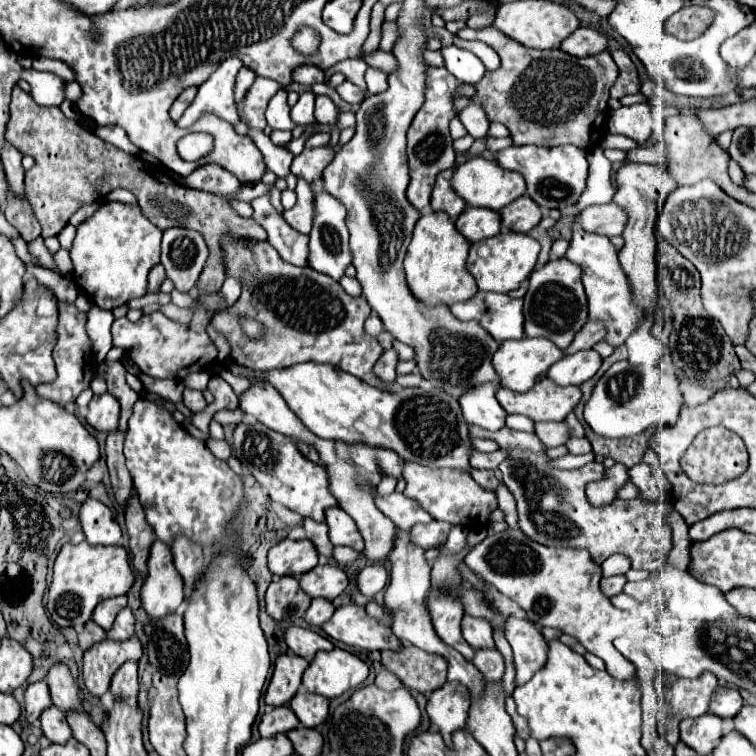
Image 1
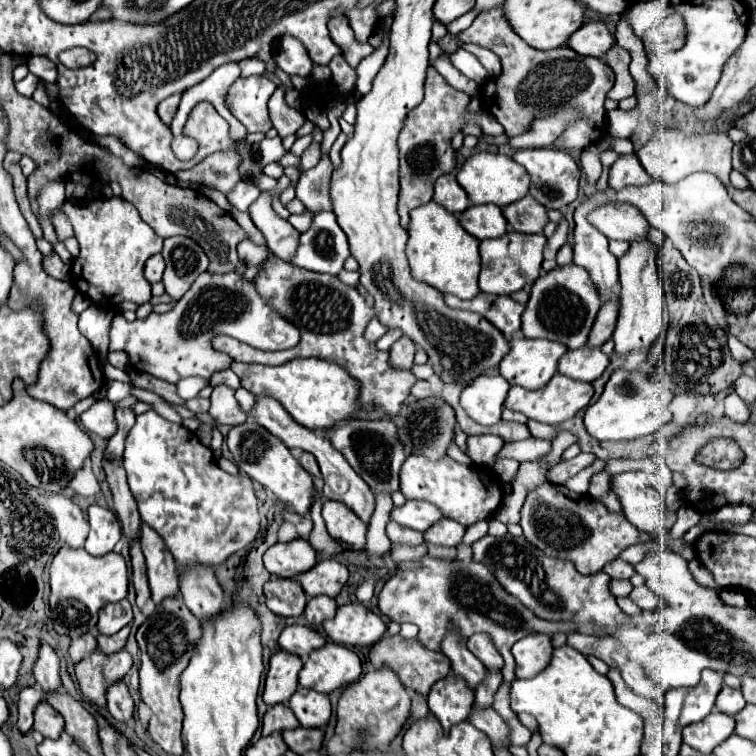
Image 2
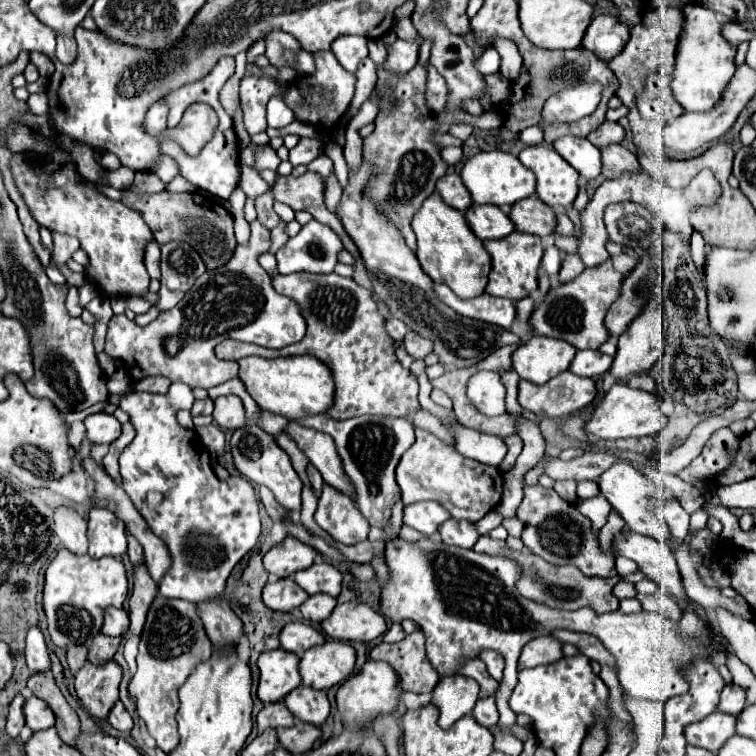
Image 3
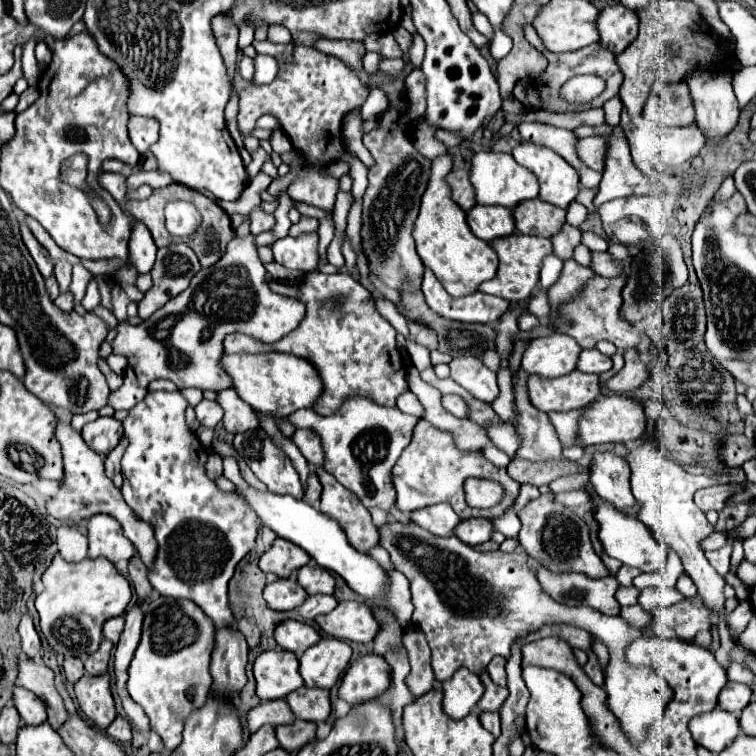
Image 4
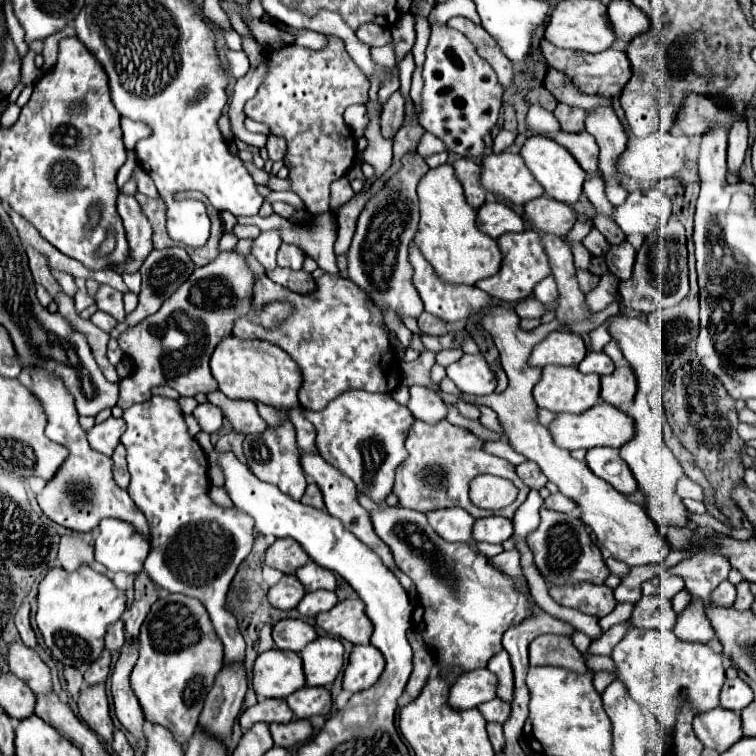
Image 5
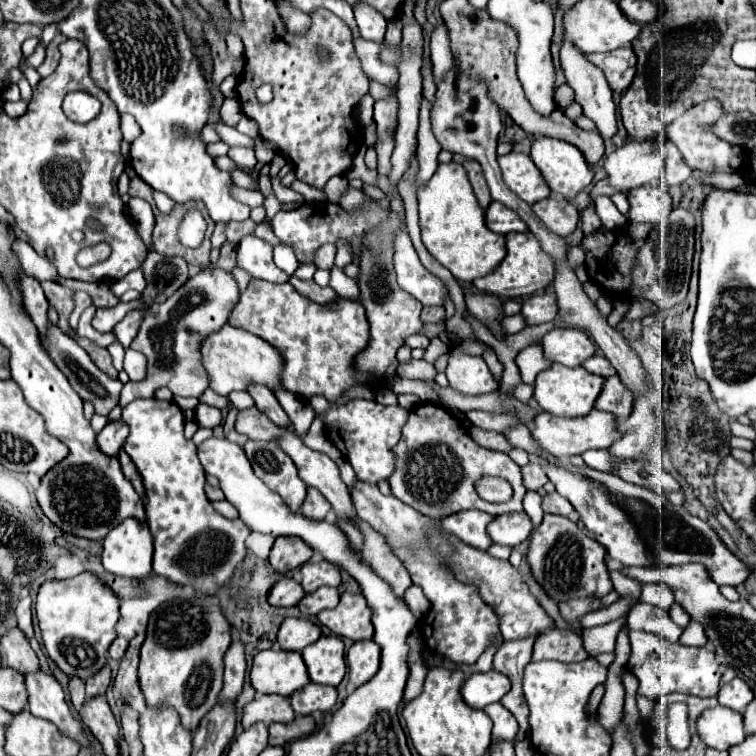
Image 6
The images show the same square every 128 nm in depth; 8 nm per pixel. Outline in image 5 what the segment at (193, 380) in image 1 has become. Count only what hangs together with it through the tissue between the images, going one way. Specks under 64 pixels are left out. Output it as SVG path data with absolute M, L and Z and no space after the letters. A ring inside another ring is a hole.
M152 396L150 400L134 404L128 410L124 410L122 418L126 422L122 444L126 446L126 462L130 472L130 484L126 490L132 496L134 504L144 512L152 532L150 554L144 562L144 570L148 572L148 576L158 588L198 598L208 610L212 626L224 644L224 662L242 662L246 644L238 632L236 618L224 608L224 604L226 604L228 586L240 562L252 550L254 520L246 512L240 512L238 508L220 508L208 496L208 490L210 490L210 482L206 474L208 458L204 450L200 448L200 444L188 434L178 400L172 400L168 396Z

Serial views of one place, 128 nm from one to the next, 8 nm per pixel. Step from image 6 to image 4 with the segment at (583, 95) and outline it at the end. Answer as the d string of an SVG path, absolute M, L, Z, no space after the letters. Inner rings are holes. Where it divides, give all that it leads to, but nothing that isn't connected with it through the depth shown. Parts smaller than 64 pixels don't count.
M612 134L606 136L606 140L606 170L602 174L594 206L600 208L600 204L622 196L644 196L656 192L658 184L654 184L654 180L650 180L634 166L628 142L624 138L612 138Z

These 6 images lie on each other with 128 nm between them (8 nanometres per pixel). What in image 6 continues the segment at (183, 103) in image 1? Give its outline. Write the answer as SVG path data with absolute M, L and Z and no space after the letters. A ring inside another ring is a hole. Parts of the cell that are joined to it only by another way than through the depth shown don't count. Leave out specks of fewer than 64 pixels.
M122 114L122 124L120 124L120 126L122 126L124 140L126 140L126 142L130 142L130 144L132 144L132 142L140 136L140 132L142 132L142 130L140 130L140 126L136 124L136 120L134 120L130 114Z

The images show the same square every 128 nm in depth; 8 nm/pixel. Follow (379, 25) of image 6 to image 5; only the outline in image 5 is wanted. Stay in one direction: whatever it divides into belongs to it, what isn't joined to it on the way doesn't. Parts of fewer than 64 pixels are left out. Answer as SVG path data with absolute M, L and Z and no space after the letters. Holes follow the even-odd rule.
M364 24L360 30L356 30L356 36L360 40L364 40L364 44L368 44L368 46L386 46L392 42L390 30L382 28L378 24Z

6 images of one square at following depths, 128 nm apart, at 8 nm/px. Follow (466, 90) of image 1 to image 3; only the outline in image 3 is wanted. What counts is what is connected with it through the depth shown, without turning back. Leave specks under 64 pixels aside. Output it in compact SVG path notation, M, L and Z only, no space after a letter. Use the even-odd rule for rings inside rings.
M370 40L368 50L372 60L378 64L378 82L380 84L392 84L392 92L396 92L398 106L390 112L380 112L376 118L376 128L374 132L364 138L364 156L384 168L378 178L370 180L366 186L366 196L374 198L378 202L378 208L390 216L390 220L398 226L398 230L404 234L408 246L416 250L416 236L412 232L412 216L420 208L420 204L434 192L434 184L440 176L446 174L448 164L444 164L440 156L440 146L432 142L436 134L446 134L450 126L454 124L470 124L474 128L484 128L484 130L500 130L502 118L494 110L486 110L480 116L472 116L468 112L432 112L426 104L426 80L428 72L424 66L416 66L412 72L406 76L394 76L384 70L384 60L386 60L386 48L382 40Z

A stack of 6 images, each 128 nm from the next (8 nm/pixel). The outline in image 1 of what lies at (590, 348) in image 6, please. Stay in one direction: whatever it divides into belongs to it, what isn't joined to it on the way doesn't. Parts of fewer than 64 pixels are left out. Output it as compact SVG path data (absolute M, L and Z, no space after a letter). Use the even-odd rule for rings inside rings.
M520 338L520 340L504 340L498 348L498 352L492 358L492 366L500 376L500 384L516 390L516 392L528 392L538 380L542 380L548 372L548 368L560 360L564 352L556 348L548 338Z

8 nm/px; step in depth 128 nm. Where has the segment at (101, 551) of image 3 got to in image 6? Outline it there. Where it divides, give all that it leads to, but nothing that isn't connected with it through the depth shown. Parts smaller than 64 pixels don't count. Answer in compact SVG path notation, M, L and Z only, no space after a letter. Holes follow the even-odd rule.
M122 520L102 540L102 566L118 576L142 580L152 572L152 534L146 522Z

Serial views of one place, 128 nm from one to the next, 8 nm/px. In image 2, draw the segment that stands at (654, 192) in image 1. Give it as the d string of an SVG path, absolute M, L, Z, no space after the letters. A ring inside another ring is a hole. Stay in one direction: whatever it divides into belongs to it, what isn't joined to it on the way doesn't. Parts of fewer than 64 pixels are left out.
M620 156L612 168L610 168L610 186L620 190L626 186L644 186L650 184L652 178L648 172L644 172L642 164L636 160L636 156ZM646 238L640 242L630 242L628 252L618 258L618 266L620 266L620 282L622 282L622 290L620 290L620 308L618 308L618 322L616 322L616 330L614 330L614 352L618 354L630 354L632 350L644 346L644 348L652 348L652 344L656 342L656 338L660 336L662 330L662 296L664 296L664 288L658 280L658 270L656 270L656 254L658 248Z

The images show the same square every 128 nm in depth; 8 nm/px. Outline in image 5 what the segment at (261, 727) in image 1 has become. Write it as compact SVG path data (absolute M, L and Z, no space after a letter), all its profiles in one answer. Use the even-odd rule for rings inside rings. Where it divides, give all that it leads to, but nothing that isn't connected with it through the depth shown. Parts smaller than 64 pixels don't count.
M262 698L254 706L250 706L242 712L240 726L244 730L248 730L256 722L272 724L272 722L290 722L292 718L294 718L294 714L288 708L286 700L282 700L282 698Z

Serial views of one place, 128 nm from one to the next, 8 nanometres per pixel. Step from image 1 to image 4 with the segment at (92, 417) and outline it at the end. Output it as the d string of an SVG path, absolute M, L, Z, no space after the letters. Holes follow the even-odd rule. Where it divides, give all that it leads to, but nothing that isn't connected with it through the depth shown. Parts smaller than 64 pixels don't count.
M96 418L94 422L82 428L84 442L102 456L106 456L110 450L116 448L122 434L124 434L122 422L118 422L116 418Z

